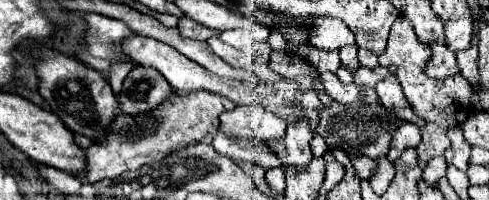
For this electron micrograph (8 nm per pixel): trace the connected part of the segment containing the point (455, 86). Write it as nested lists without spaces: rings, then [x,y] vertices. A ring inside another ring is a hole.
[[[399,17],[393,27],[391,27],[391,35],[389,35],[386,50],[382,55],[378,57],[378,62],[381,66],[394,65],[397,67],[397,79],[405,91],[405,97],[409,99],[409,103],[413,105],[415,113],[419,117],[425,119],[425,127],[421,129],[421,135],[423,135],[423,141],[421,145],[417,147],[417,155],[419,155],[419,161],[429,161],[437,155],[443,155],[445,149],[449,147],[449,139],[445,137],[445,121],[451,125],[461,125],[467,115],[469,115],[469,81],[461,75],[455,75],[455,77],[449,77],[445,81],[435,81],[435,79],[429,79],[423,69],[425,69],[425,63],[427,59],[431,57],[431,49],[429,45],[421,45],[417,41],[417,35],[409,23],[409,19],[403,19]],[[455,101],[455,111],[451,107],[451,103]]]

